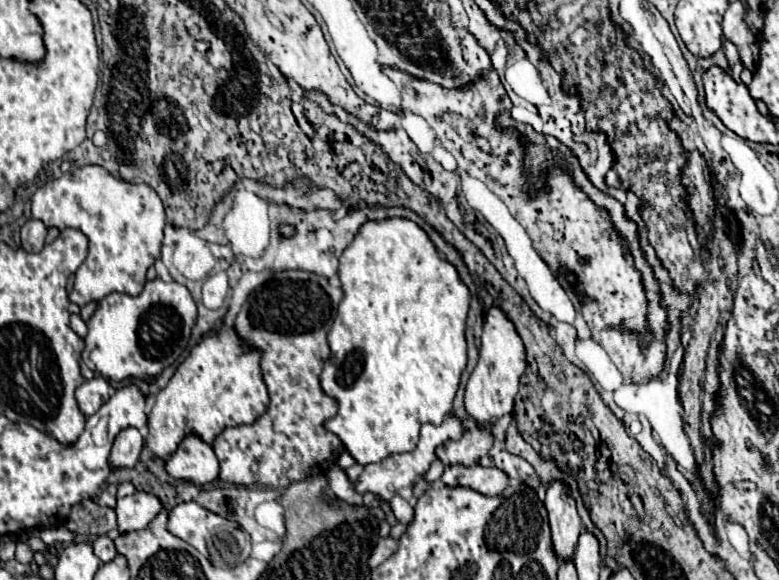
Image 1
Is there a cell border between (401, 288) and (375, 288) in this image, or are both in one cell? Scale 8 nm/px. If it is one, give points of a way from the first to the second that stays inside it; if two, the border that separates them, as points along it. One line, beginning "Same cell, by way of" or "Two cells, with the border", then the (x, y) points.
Same cell, by way of (388, 285)

